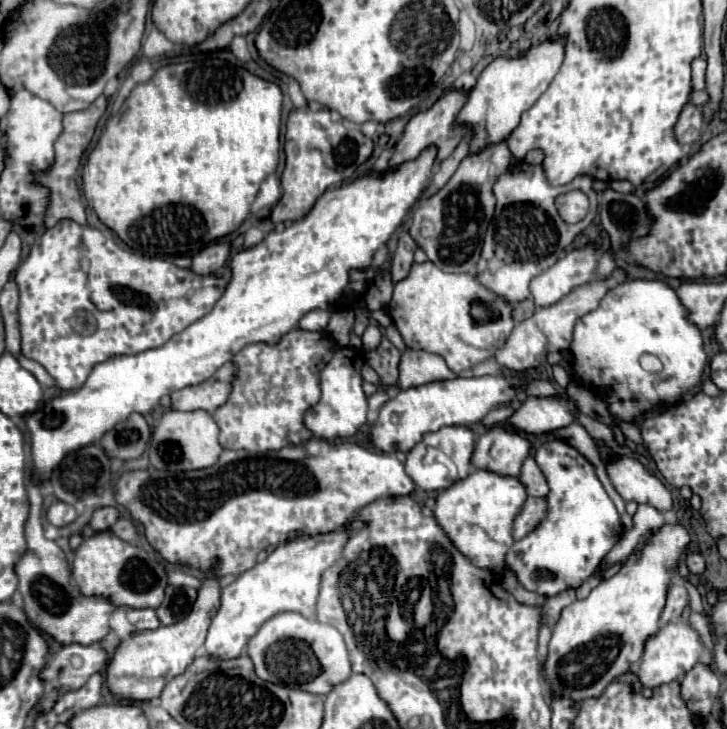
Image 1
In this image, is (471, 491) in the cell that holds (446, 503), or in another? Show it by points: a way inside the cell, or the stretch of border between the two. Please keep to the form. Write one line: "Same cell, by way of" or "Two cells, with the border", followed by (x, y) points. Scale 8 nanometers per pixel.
Same cell, by way of (447, 500)

